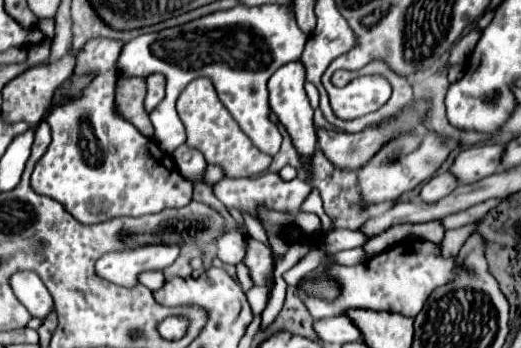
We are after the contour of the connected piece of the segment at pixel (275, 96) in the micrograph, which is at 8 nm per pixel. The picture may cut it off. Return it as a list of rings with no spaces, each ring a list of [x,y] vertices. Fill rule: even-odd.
[[[301,60],[289,62],[285,66],[281,66],[271,78],[269,78],[269,104],[271,110],[279,116],[279,122],[285,124],[285,128],[289,130],[295,148],[299,150],[301,156],[309,156],[315,150],[317,144],[317,132],[313,126],[313,108],[309,104],[309,98],[305,94],[305,66],[301,66]]]

